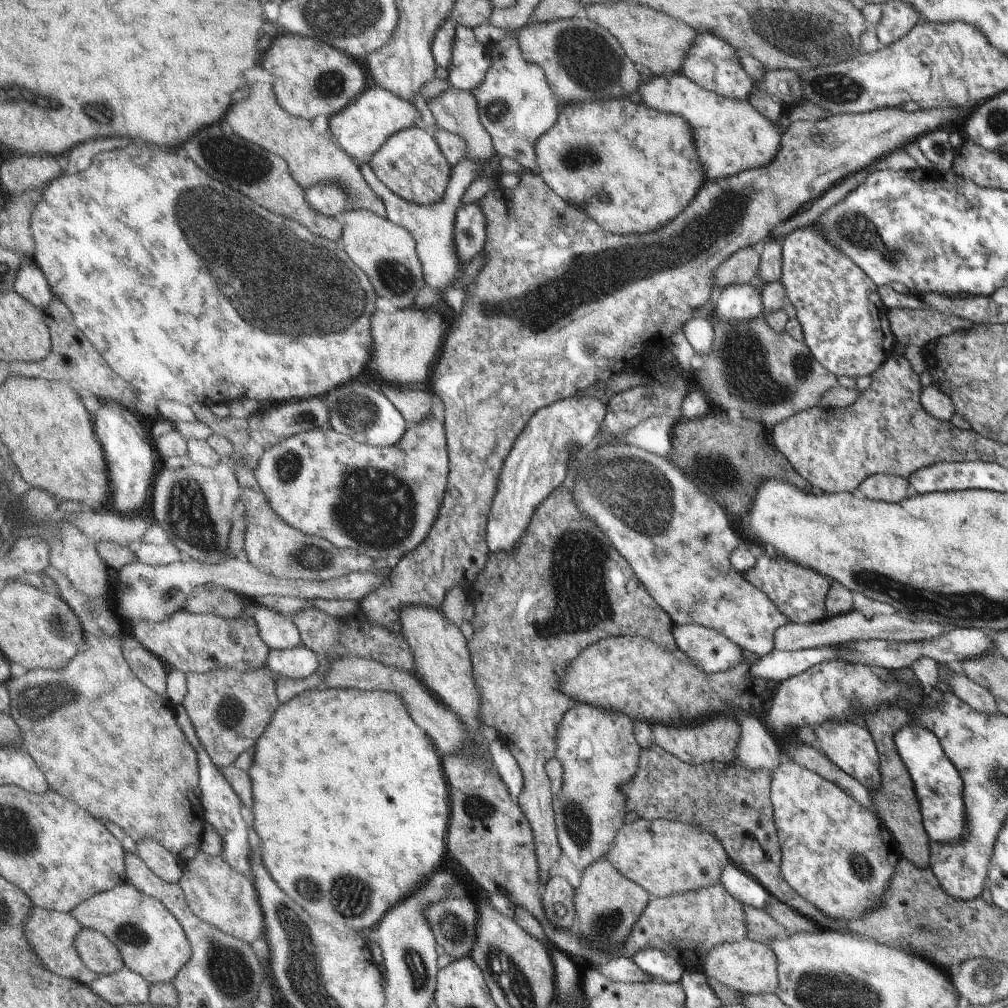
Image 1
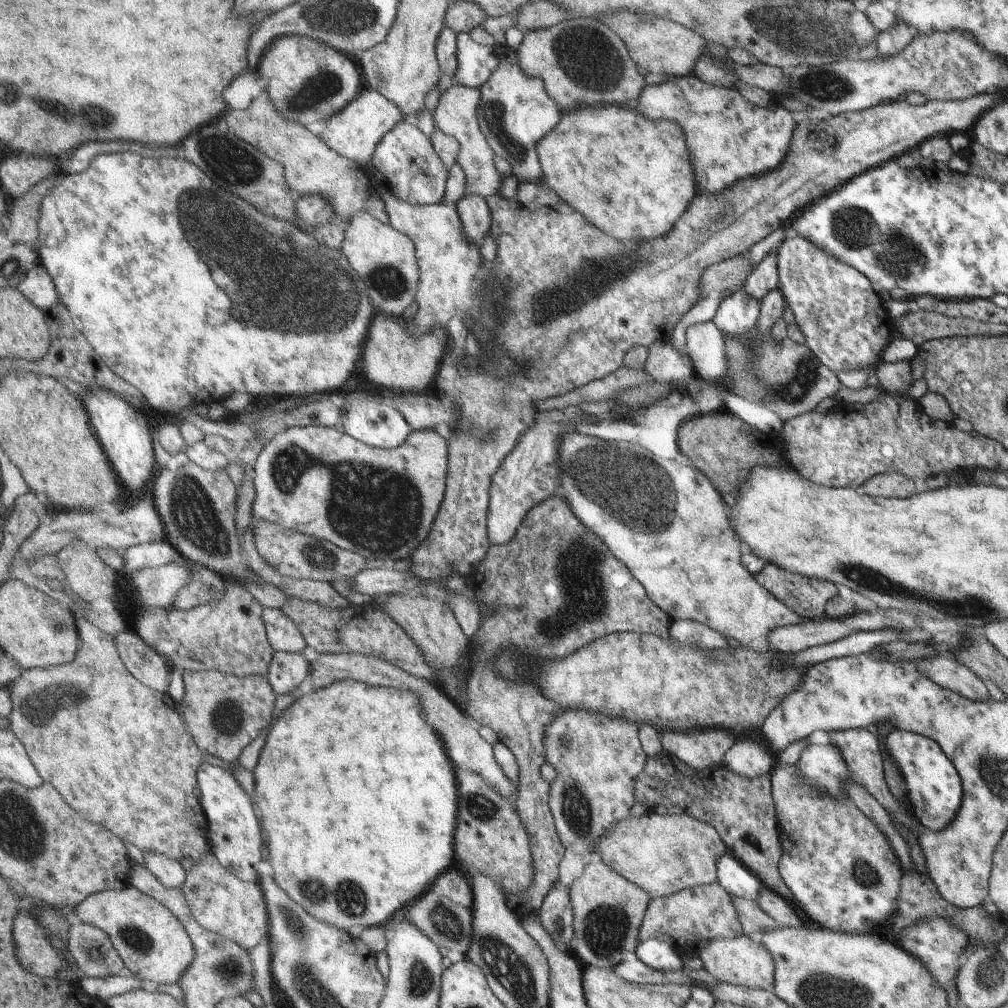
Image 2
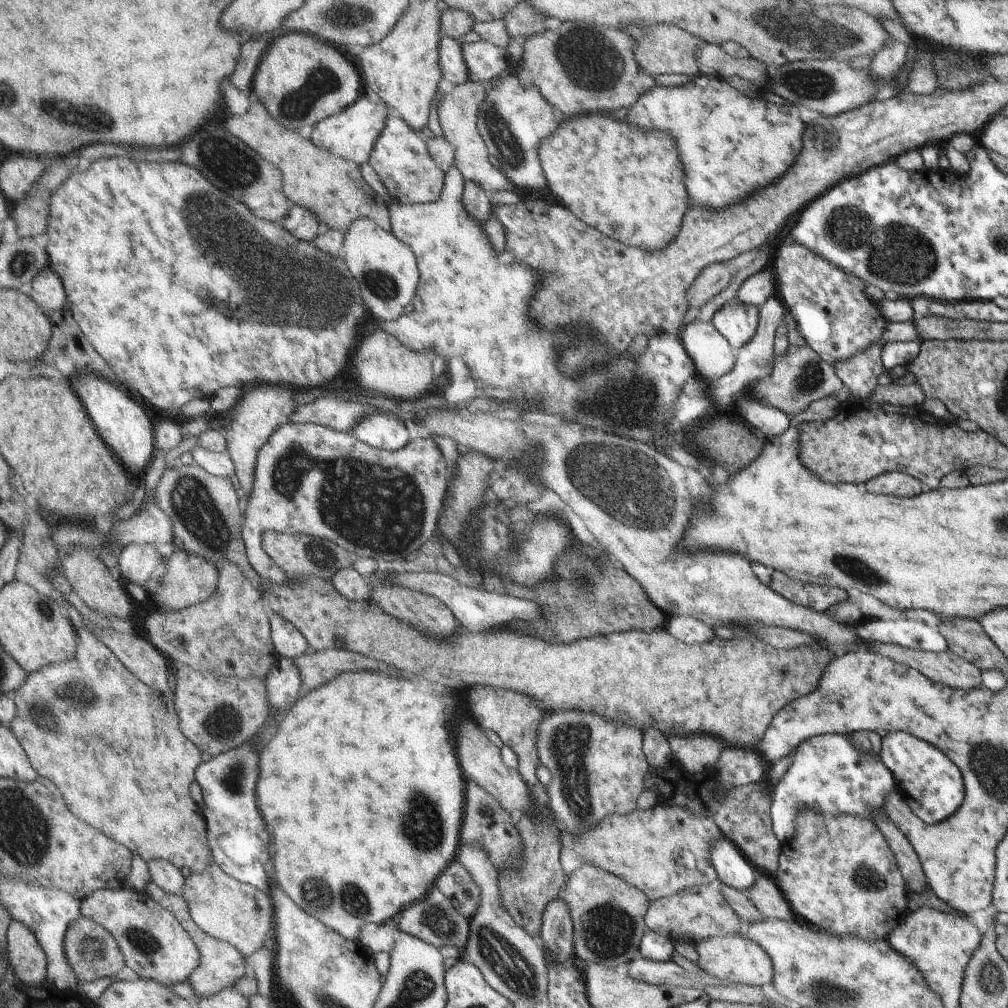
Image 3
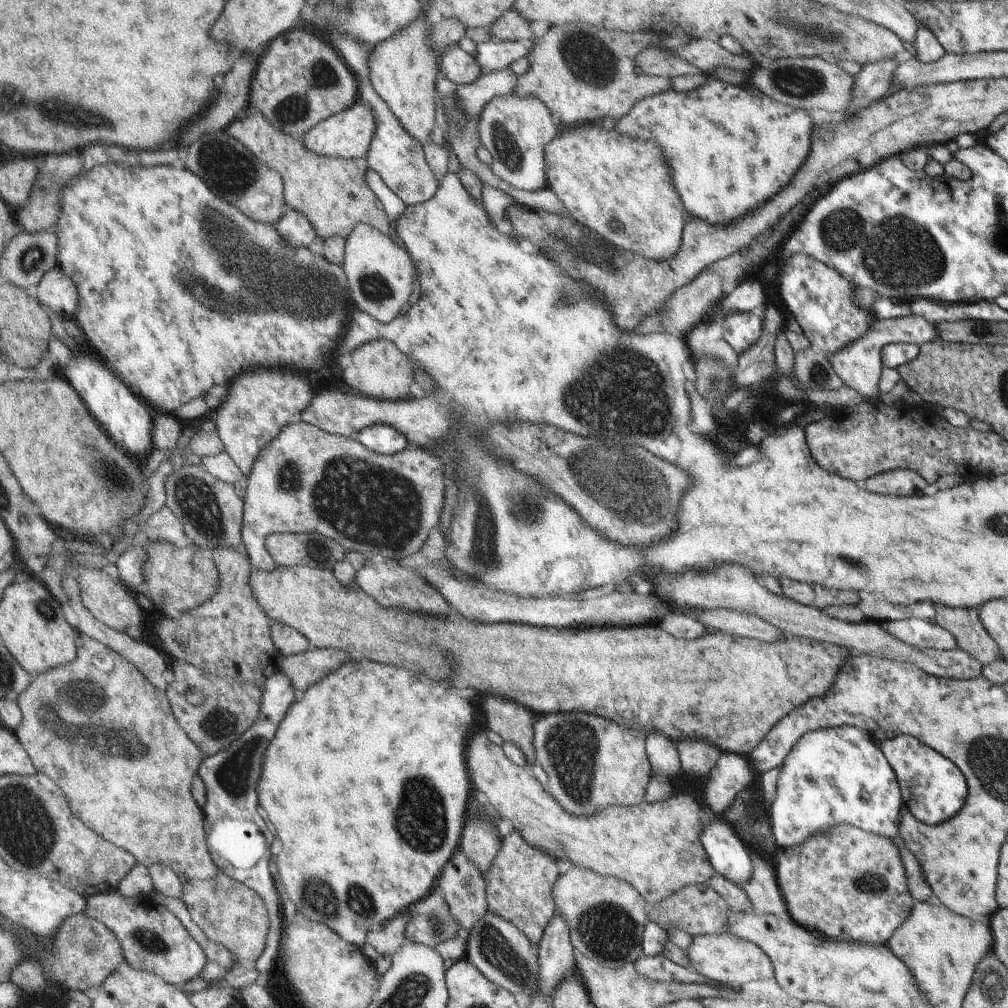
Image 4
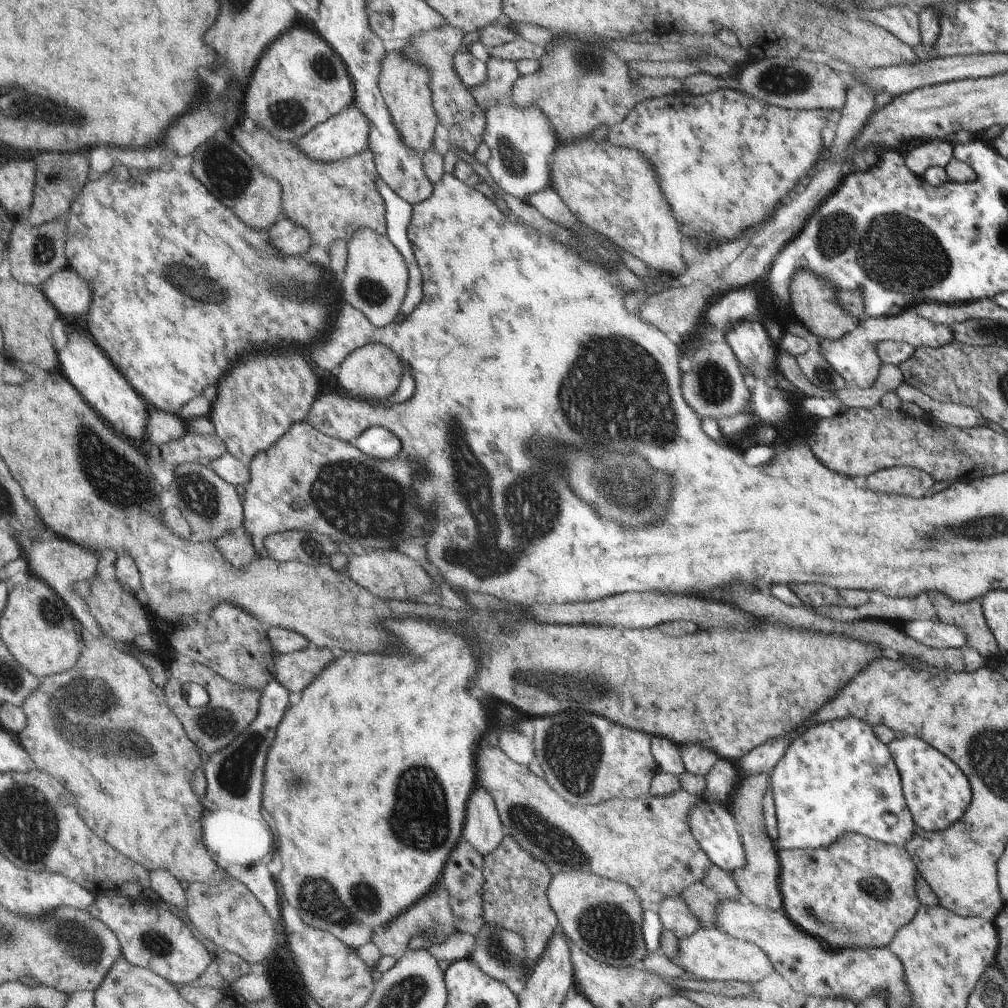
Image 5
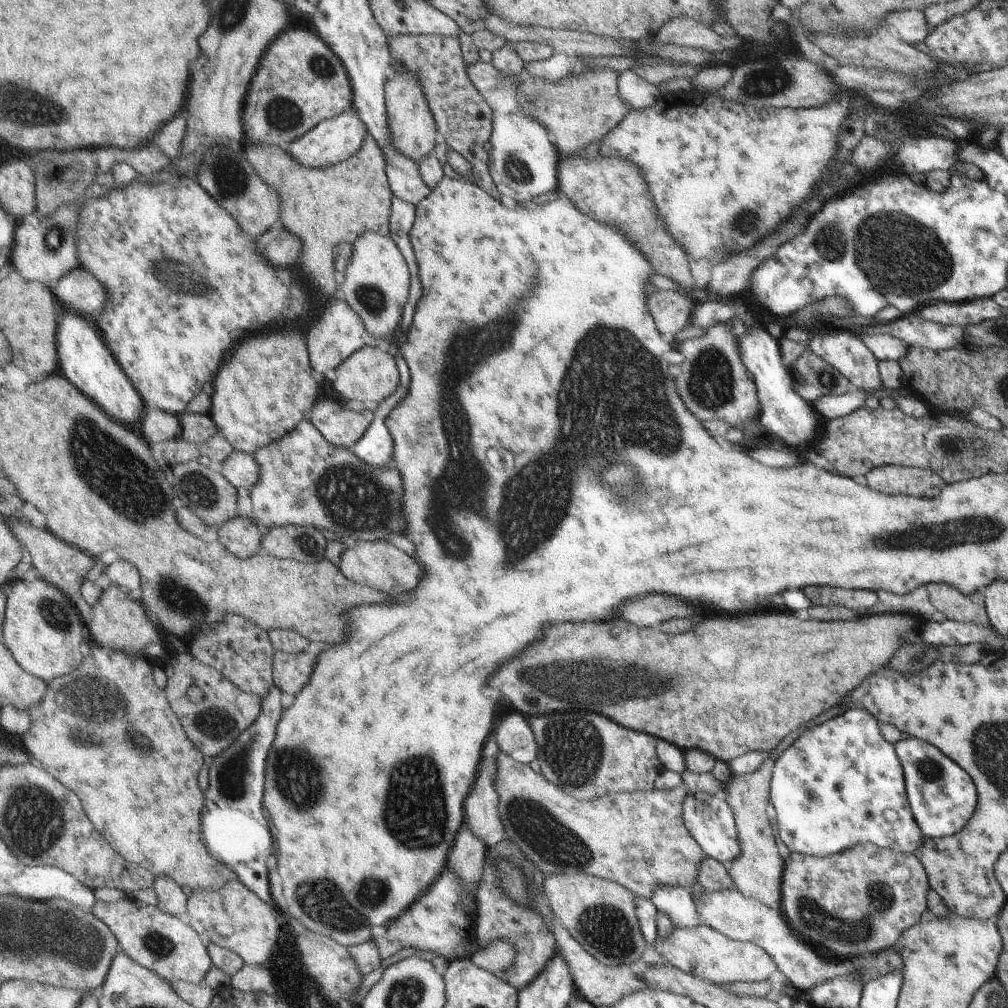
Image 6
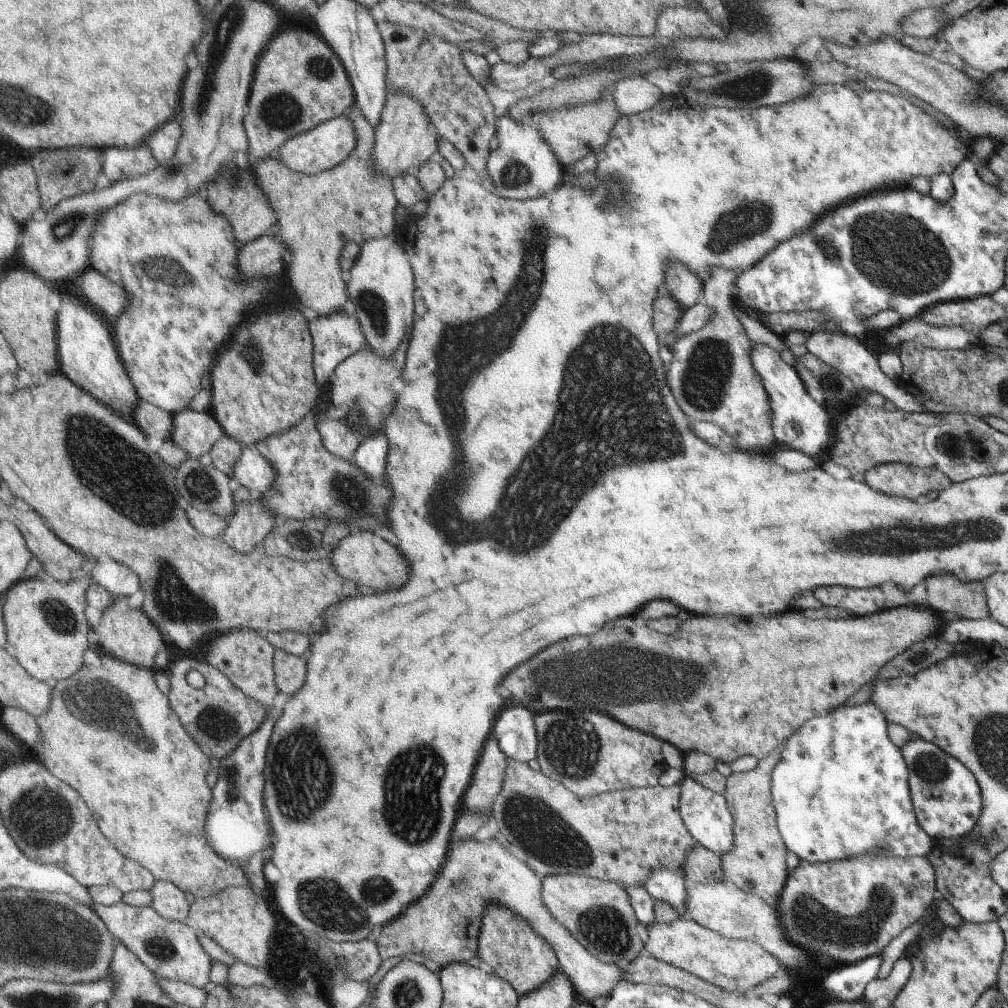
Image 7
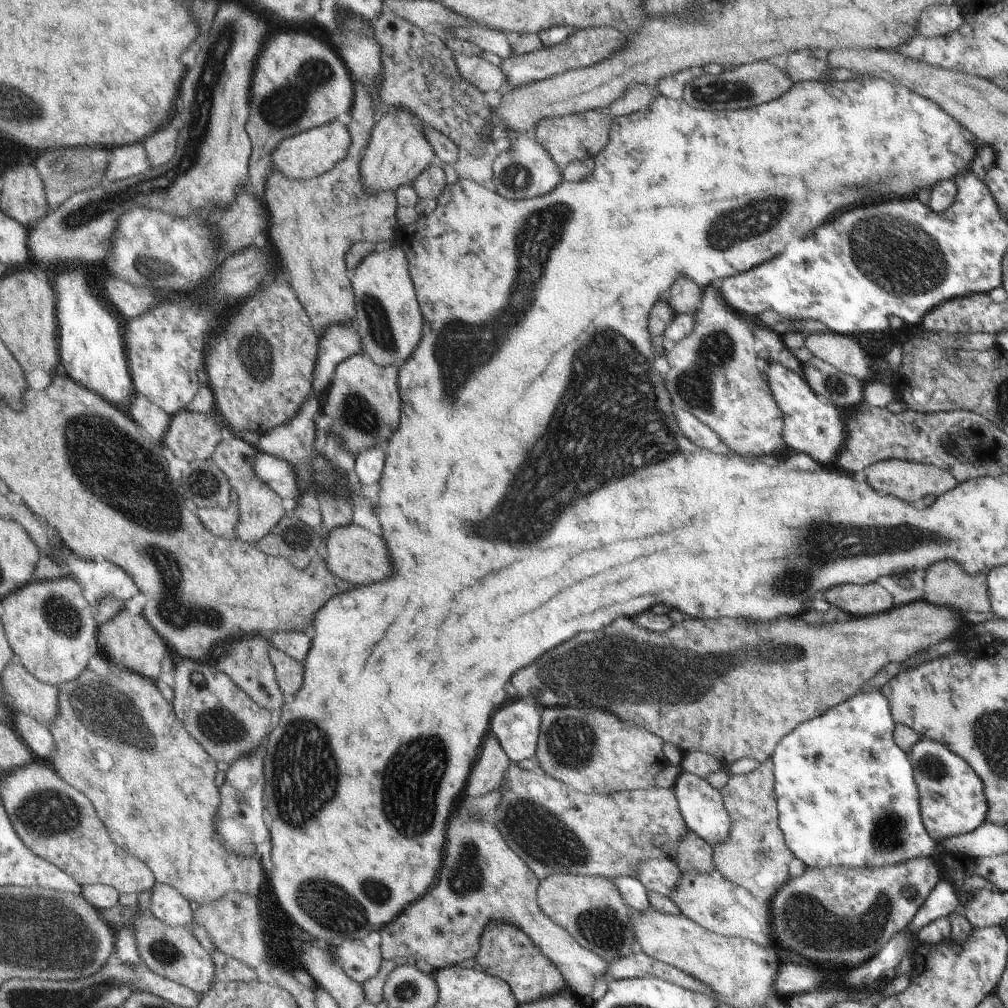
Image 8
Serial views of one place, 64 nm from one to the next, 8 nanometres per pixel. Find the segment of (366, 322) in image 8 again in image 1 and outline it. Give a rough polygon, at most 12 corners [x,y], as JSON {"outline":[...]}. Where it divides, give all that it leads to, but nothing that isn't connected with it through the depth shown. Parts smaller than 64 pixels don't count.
{"outline":[[347,209],[342,244],[377,297],[412,307],[425,279],[413,234]]}

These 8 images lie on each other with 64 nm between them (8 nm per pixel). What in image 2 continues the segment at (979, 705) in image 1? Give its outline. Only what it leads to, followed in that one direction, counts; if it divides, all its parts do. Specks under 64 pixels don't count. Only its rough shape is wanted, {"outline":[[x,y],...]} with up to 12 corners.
{"outline":[[952,653],[915,660],[921,675],[964,698],[991,700]]}

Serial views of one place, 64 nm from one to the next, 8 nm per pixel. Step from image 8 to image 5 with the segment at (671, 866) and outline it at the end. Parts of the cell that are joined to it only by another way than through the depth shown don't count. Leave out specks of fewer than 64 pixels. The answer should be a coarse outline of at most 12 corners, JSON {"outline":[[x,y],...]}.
{"outline":[[680,895],[665,898],[658,910],[677,939],[699,928]]}

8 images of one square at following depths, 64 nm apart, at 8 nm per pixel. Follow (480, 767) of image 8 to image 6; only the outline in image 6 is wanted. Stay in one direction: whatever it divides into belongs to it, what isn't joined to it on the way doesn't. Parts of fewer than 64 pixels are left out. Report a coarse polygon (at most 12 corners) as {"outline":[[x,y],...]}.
{"outline":[[490,735],[465,806],[485,848],[506,838],[493,782],[500,754]]}

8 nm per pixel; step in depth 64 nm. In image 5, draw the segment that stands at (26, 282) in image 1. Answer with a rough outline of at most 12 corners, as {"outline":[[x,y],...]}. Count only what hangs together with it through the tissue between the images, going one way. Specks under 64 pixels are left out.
{"outline":[[74,270],[43,284],[59,314],[85,326],[92,288]]}

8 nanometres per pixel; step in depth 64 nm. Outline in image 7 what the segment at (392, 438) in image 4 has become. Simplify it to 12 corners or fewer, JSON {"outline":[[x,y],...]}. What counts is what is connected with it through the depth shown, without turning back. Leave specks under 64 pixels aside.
{"outline":[[385,429],[363,438],[352,459],[371,479],[387,472]]}

